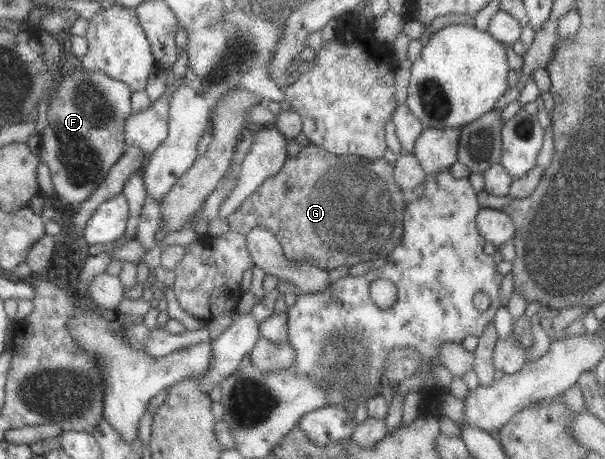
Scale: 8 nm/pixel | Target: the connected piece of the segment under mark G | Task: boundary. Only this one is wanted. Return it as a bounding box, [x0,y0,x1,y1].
[228,143,411,269]

